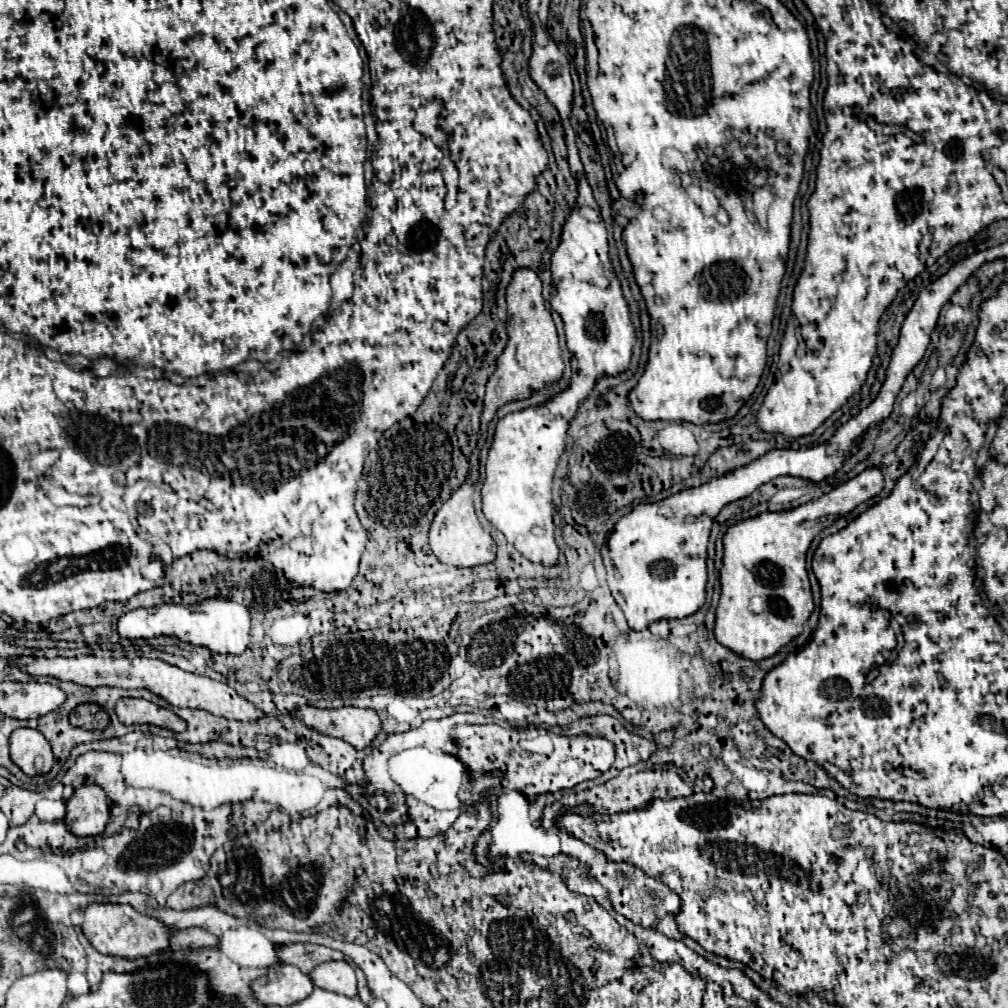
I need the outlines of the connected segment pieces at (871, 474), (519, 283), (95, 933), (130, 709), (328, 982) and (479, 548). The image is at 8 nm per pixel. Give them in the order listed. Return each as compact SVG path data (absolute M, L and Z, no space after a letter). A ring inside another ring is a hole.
M868 467L854 479L832 489L830 493L822 495L816 501L808 501L808 503L798 505L788 511L778 511L778 513L766 511L766 513L760 513L760 515L734 523L724 535L724 559L722 559L722 569L720 569L722 593L720 593L720 601L716 607L716 623L714 623L714 635L716 635L718 643L722 643L724 647L732 649L734 653L738 653L746 659L760 661L760 659L772 657L786 643L790 643L796 635L800 635L804 623L808 621L808 617L814 609L810 581L808 581L808 573L806 573L806 551L808 551L812 539L824 527L832 525L832 521L836 517L850 513L862 501L868 501L874 495L878 495L882 491L882 487L884 487L882 471L878 467ZM754 595L758 595L766 601L766 611L752 613L748 609L748 603Z
M516 269L506 289L506 303L508 303L508 325L506 325L508 345L498 357L496 371L492 373L486 385L484 411L480 417L482 437L486 437L486 425L490 423L500 405L512 399L528 397L534 389L540 389L546 383L556 381L564 371L556 327L542 299L542 283L532 269Z
M90 903L84 909L82 931L92 943L92 947L104 955L120 955L120 957L136 959L136 957L150 955L158 949L170 947L168 943L170 929L158 919L144 915L126 903Z
M120 699L116 703L116 715L124 725L140 725L140 723L152 723L158 727L166 727L172 731L184 731L186 721L174 715L170 709L158 707L152 701L146 699Z
M326 961L320 963L312 973L310 973L312 981L316 987L326 989L326 991L334 991L346 997L354 997L356 995L356 975L350 963L346 961Z
M470 473L470 477L464 481L460 489L452 493L452 497L440 507L436 513L432 525L430 525L430 549L434 555L454 567L476 567L482 563L490 563L496 557L496 545L490 537L490 533L480 525L474 505L472 505L472 495L474 495L474 477L476 473Z

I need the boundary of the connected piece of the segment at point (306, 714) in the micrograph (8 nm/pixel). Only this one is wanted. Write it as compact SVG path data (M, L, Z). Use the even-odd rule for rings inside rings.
M302 705L296 709L296 717L308 729L316 729L318 733L344 739L356 749L368 747L380 731L380 719L372 709L318 709L312 705Z

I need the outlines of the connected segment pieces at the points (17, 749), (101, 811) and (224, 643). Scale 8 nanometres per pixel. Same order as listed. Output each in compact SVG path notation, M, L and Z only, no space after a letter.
M16 729L10 735L10 759L30 777L44 775L54 765L50 743L38 729Z
M82 785L66 805L68 829L80 837L100 835L110 821L110 801L100 785Z
M210 597L200 605L158 605L148 609L134 609L118 619L118 633L126 639L150 639L160 635L174 635L192 645L208 647L214 653L244 653L250 643L250 609L234 599Z

